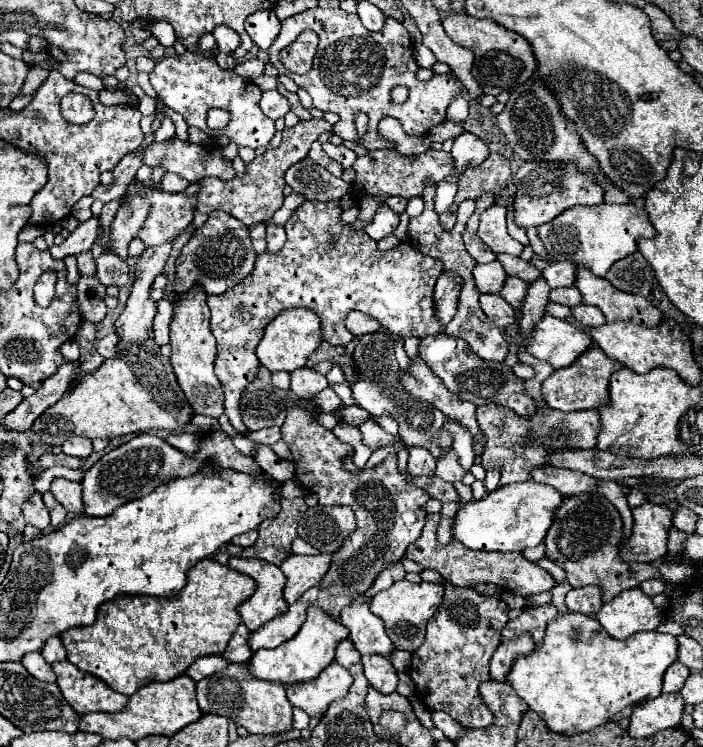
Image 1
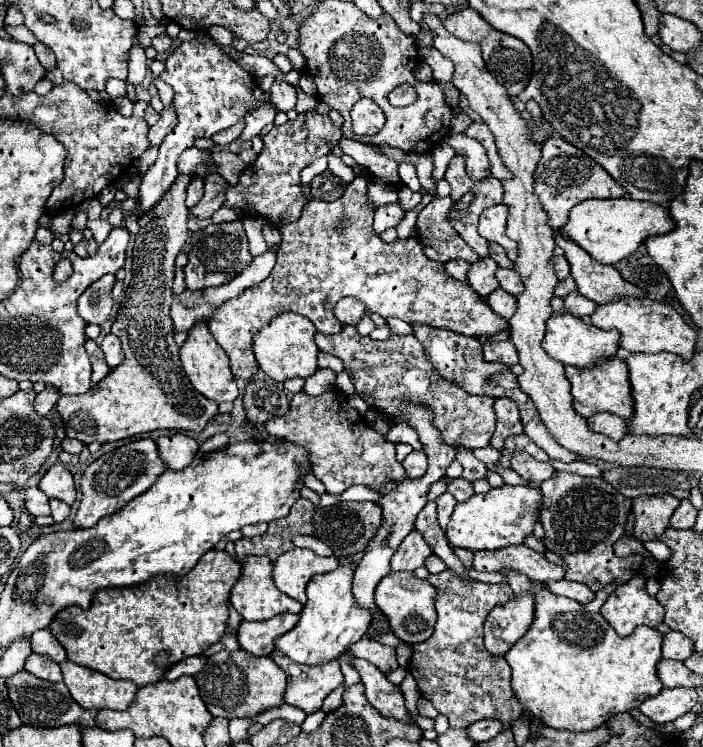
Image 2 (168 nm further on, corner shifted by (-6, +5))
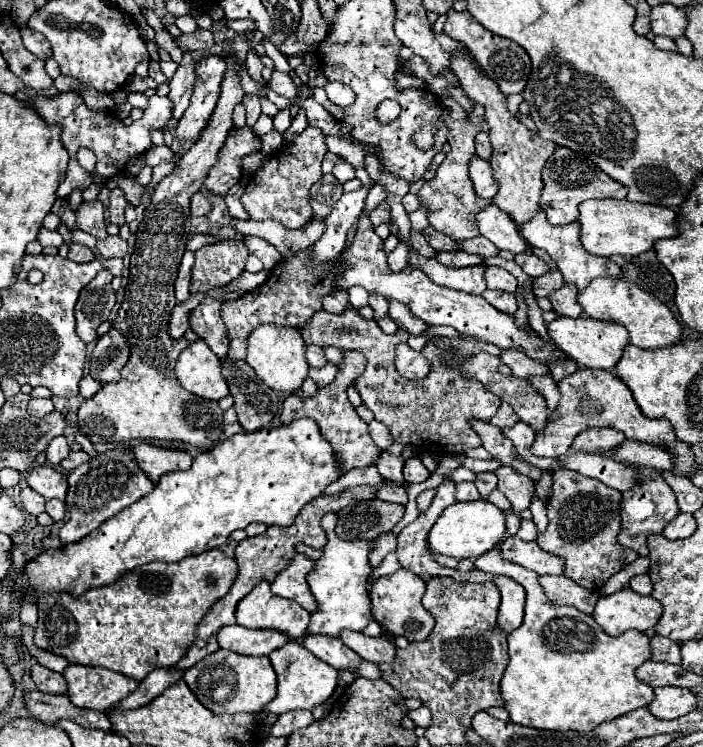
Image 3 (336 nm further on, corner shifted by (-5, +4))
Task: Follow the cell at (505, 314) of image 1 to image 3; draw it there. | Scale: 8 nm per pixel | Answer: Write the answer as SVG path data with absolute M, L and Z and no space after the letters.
M487 289L487 291L483 293L483 297L485 297L495 309L499 309L499 311L503 311L503 313L513 315L513 313L517 311L517 301L515 301L515 295L511 295L511 293Z

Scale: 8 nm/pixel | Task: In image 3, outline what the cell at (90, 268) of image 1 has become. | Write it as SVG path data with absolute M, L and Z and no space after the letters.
M73 243L69 247L69 255L67 255L71 261L77 261L77 263L85 263L85 261L91 261L95 259L95 253L87 247L87 245L81 245L81 243Z

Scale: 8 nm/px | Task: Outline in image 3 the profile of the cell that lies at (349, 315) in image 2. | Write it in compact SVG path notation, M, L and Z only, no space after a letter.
M341 291L341 293L331 293L331 295L325 297L325 301L323 301L323 309L329 311L329 313L335 313L335 315L345 313L345 309L349 309L349 307L351 307L351 303L349 303L349 295L347 295L345 291Z

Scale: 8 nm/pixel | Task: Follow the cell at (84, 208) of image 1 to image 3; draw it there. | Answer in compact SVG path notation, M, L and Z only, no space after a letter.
M101 201L81 203L77 209L77 227L81 231L91 233L97 239L103 239L103 237L107 237L103 215L105 215L105 207L101 205Z

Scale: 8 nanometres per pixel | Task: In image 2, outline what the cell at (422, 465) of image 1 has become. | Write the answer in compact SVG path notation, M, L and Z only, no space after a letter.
M422 450L410 452L410 454L404 458L402 466L404 466L404 470L406 470L406 474L408 474L410 478L420 478L420 476L424 476L424 472L426 472L426 468L428 468L428 458L426 458L426 454L424 454Z

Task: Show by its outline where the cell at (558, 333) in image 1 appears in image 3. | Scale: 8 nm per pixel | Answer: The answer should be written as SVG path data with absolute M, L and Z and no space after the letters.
M557 317L555 321L551 321L547 325L549 329L549 337L553 339L553 343L569 357L573 357L579 367L589 367L589 369L605 369L605 371L613 371L617 361L621 359L621 353L625 349L625 345L629 343L629 333L623 325L609 325L605 321L597 321L597 319L587 319L587 317L579 317L579 319L571 319L571 317Z

